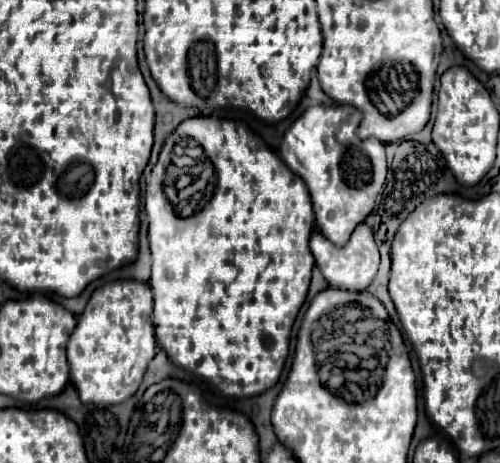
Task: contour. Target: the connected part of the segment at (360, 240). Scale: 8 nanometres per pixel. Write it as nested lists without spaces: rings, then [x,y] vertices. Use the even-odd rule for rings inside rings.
[[[361,222],[355,232],[351,234],[349,242],[345,246],[331,246],[331,242],[319,232],[319,230],[313,230],[313,236],[311,236],[311,252],[315,256],[315,262],[317,266],[321,268],[325,280],[329,282],[331,288],[341,288],[341,290],[365,290],[371,280],[375,278],[377,274],[377,268],[379,268],[379,250],[377,250],[377,244],[375,244],[375,238],[373,238],[373,230]]]

